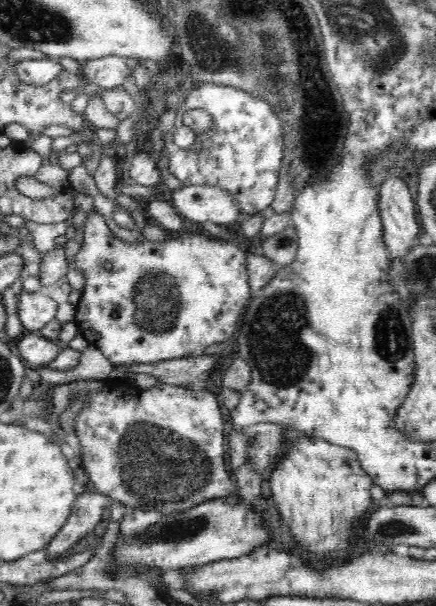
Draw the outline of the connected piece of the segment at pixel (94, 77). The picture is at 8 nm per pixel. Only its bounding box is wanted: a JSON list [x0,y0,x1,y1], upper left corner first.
[77,56,131,90]

